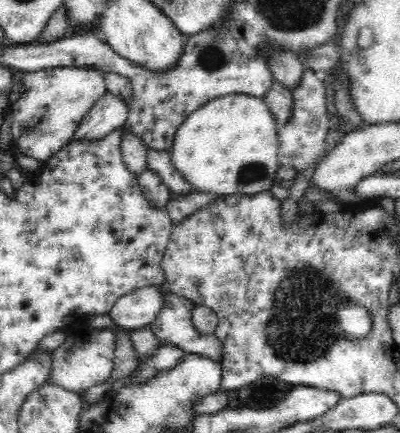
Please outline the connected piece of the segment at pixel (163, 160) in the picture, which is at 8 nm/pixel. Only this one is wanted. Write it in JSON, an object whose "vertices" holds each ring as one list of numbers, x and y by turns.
{"vertices":[[149,150,147,154,148,168,159,174,163,183,172,191,179,195,187,195,191,191,190,185,184,181,184,177,172,165,171,152]]}

